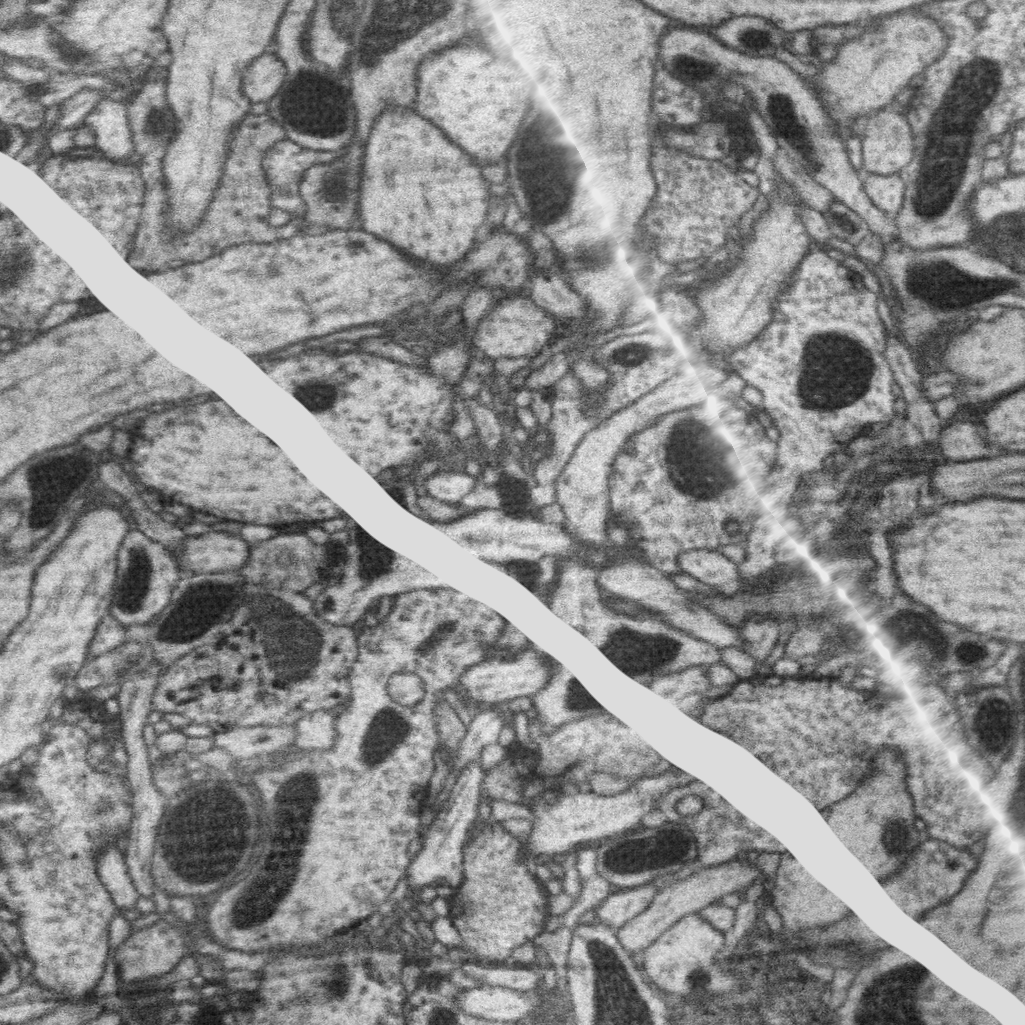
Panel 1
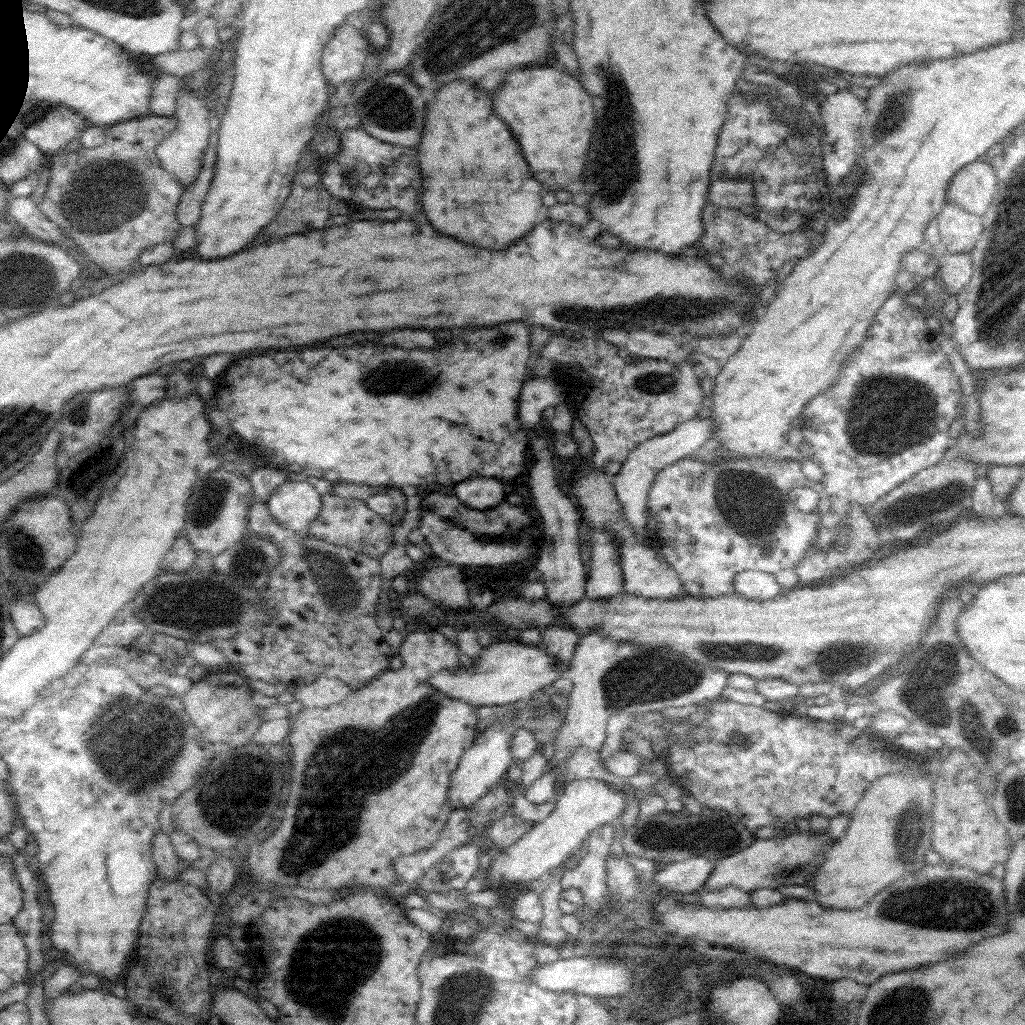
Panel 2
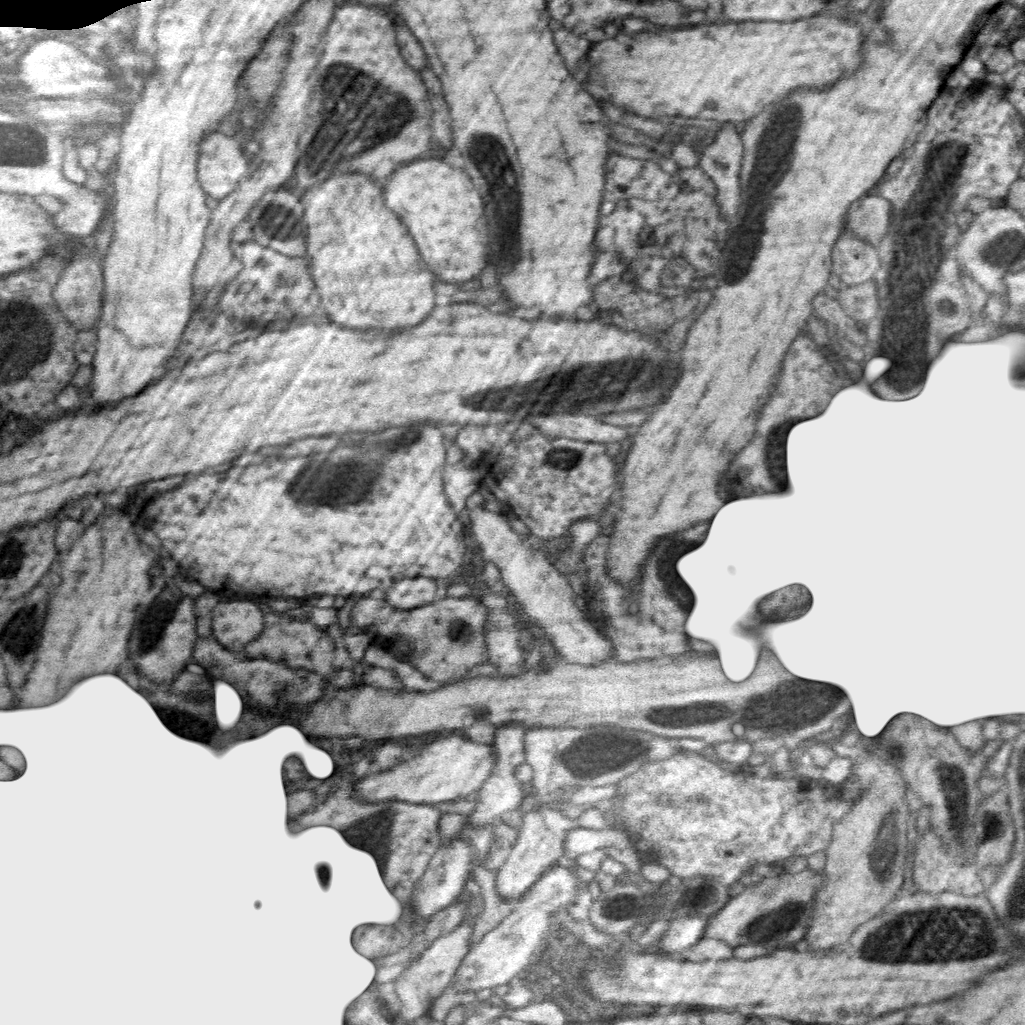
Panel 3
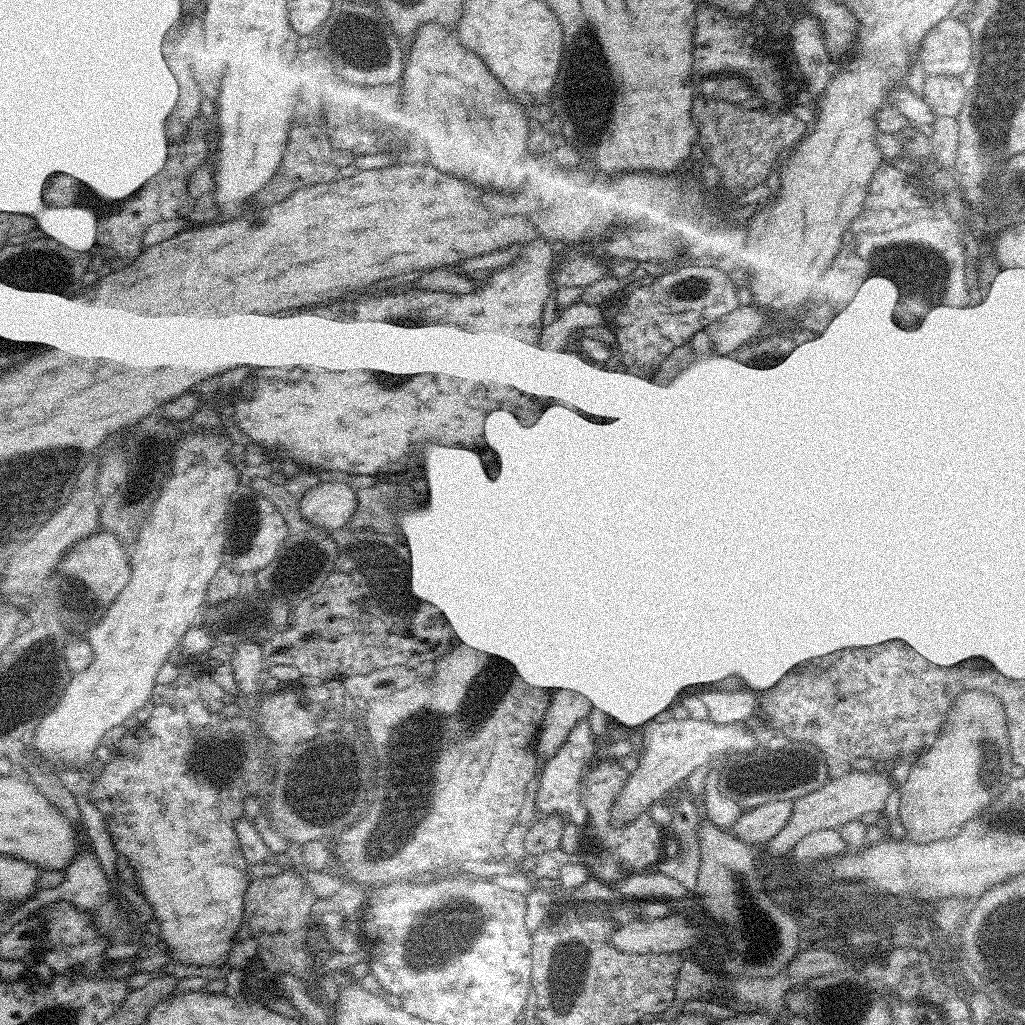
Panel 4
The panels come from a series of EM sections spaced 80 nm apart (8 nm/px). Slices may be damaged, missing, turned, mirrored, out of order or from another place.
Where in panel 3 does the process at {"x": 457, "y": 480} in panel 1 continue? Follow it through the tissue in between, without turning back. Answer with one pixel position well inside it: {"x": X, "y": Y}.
{"x": 406, "y": 595}

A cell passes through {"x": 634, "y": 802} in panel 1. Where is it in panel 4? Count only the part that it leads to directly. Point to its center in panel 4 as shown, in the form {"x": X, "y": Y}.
{"x": 672, "y": 751}

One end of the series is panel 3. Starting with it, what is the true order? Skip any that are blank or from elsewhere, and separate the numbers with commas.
3, 2, 4, 1

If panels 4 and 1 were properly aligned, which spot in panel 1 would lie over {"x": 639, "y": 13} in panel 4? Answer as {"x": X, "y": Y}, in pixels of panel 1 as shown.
{"x": 598, "y": 60}

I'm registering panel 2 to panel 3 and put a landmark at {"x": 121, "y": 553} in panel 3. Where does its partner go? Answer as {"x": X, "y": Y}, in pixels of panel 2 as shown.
{"x": 192, "y": 418}

